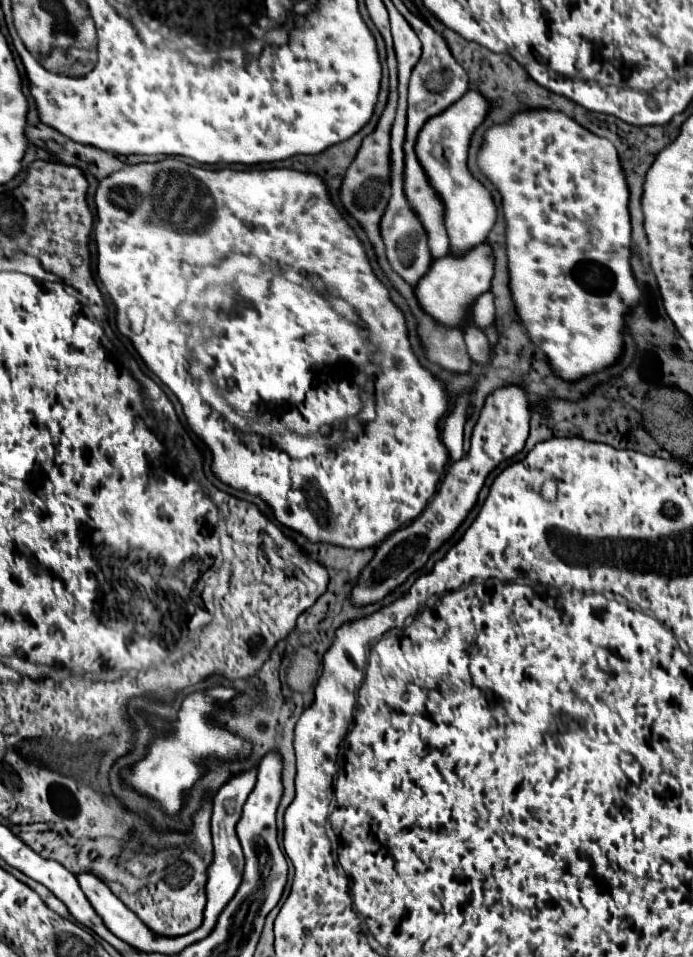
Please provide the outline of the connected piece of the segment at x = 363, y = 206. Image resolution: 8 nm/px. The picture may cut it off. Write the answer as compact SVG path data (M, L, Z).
M391 97L391 101L387 103L387 107L385 107L385 111L383 111L383 115L381 115L381 119L377 123L377 129L363 139L363 145L361 145L355 161L347 169L347 177L345 177L343 187L341 187L341 203L343 203L343 207L361 223L361 227L365 227L365 231L371 237L371 241L379 239L377 217L381 215L381 211L385 211L385 207L389 203L389 197L391 197L389 133L391 133L393 121L395 121L395 109L397 109L397 99Z

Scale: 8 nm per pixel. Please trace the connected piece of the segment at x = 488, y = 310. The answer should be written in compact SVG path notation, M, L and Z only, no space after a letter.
M487 291L479 297L475 303L475 323L479 323L481 329L485 329L495 317L495 305L493 305L493 293Z

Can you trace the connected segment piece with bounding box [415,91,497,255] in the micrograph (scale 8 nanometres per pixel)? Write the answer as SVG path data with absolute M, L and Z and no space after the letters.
M467 91L457 103L453 103L447 111L443 111L443 115L435 115L431 117L419 139L417 139L417 157L431 181L431 185L437 189L437 193L441 195L447 213L445 213L445 227L451 239L451 253L455 255L463 255L463 251L467 251L471 245L479 245L487 239L487 233L491 231L491 227L495 225L497 219L497 207L495 201L489 193L487 187L481 185L481 181L477 181L473 177L473 173L467 167L467 155L469 155L469 143L471 143L471 135L473 131L485 121L491 105L487 99L483 99L485 95L479 91Z

